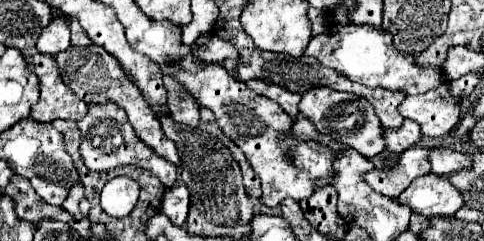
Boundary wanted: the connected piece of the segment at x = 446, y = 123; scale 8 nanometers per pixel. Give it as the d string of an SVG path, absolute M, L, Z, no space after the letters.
M438 87L424 95L408 95L398 111L402 117L416 121L428 137L444 137L460 121L460 105L450 95L450 87Z

